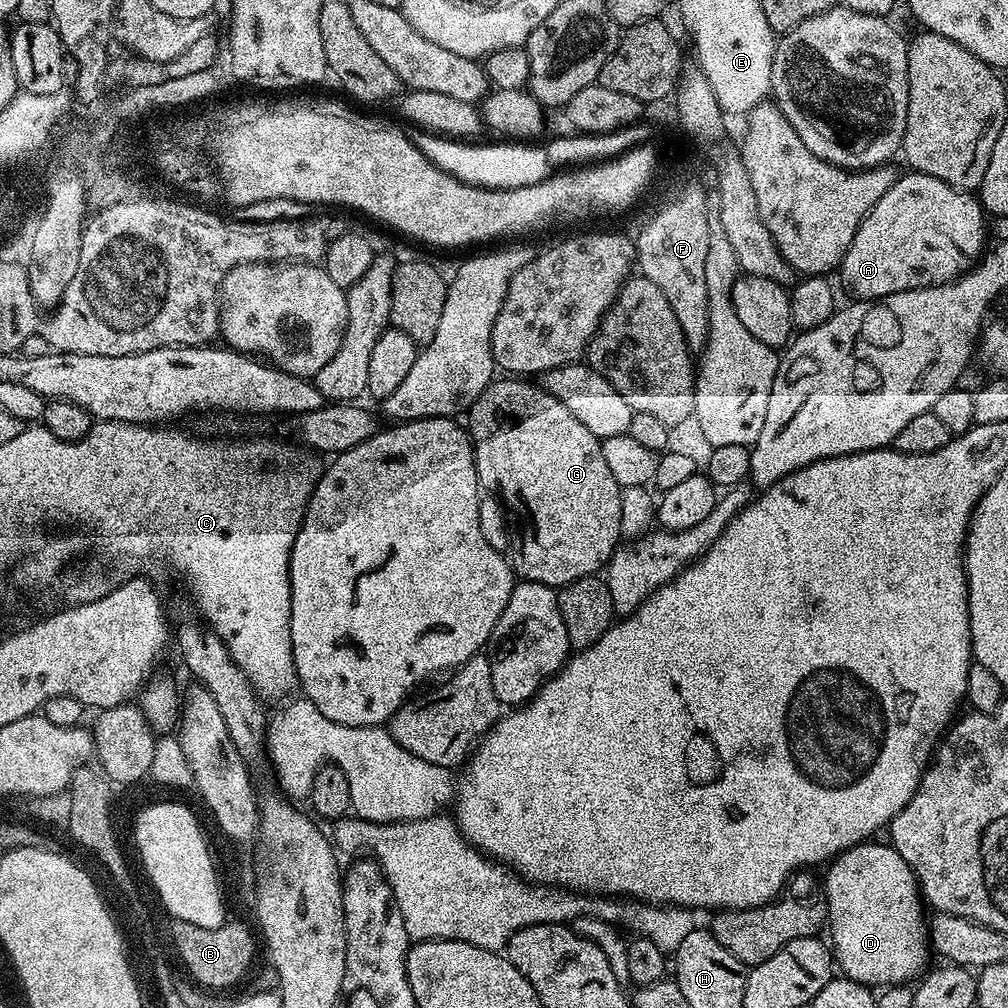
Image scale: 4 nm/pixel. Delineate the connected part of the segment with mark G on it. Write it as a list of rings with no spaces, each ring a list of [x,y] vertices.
[[[524,378],[500,379],[489,384],[487,390],[473,402],[466,413],[466,419],[468,419],[466,428],[472,437],[476,473],[480,479],[481,489],[485,493],[493,492],[504,503],[504,508],[508,511],[508,520],[512,523],[512,544],[516,547],[512,556],[510,555],[510,567],[513,573],[520,580],[538,582],[559,590],[565,588],[567,584],[573,584],[587,576],[597,575],[607,565],[613,552],[621,543],[622,535],[619,528],[622,515],[621,486],[618,482],[614,482],[614,474],[610,474],[609,468],[606,467],[606,458],[602,455],[600,440],[594,434],[590,434],[590,430],[586,430],[586,426],[582,426],[582,422],[578,422],[578,418],[574,418],[574,414],[570,414],[570,410],[558,398],[545,392],[539,383],[529,382]]]

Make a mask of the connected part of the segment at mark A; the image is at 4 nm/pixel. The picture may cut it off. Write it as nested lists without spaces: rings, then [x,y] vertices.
[[[909,171],[878,198],[846,250],[838,275],[861,300],[877,300],[902,290],[933,288],[967,272],[985,251],[986,213],[971,191],[951,188],[933,176]]]

